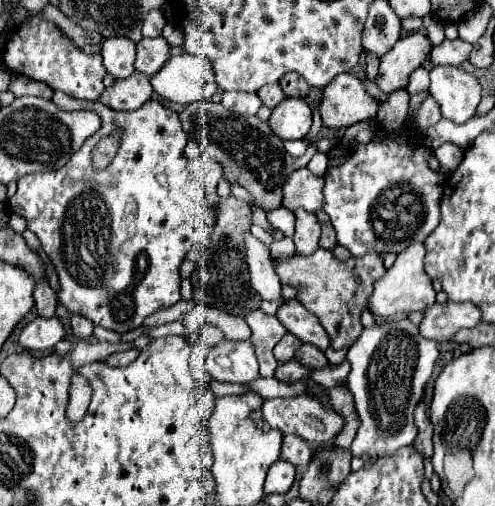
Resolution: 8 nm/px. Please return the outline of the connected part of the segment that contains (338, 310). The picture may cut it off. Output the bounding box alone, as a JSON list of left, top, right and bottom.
[274,248,386,350]

